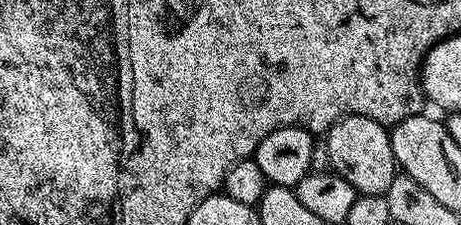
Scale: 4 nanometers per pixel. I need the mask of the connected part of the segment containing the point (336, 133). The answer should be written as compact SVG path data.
M345 115L337 119L325 132L326 155L334 174L344 177L359 195L385 195L396 174L392 141L387 124L377 123L368 117Z

